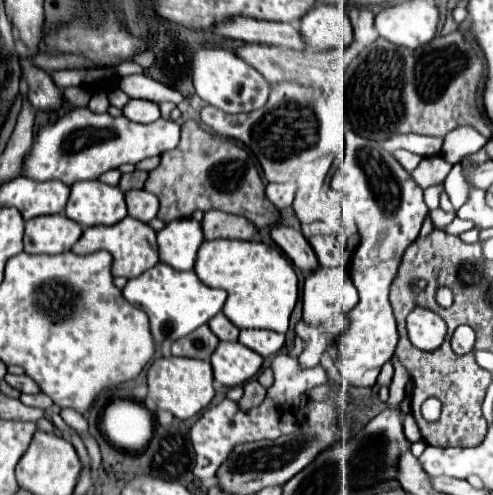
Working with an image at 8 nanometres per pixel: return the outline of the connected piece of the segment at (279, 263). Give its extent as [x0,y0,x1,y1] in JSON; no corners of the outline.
[194,240,298,334]

